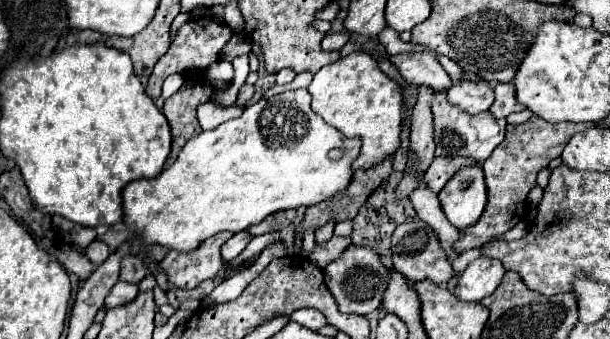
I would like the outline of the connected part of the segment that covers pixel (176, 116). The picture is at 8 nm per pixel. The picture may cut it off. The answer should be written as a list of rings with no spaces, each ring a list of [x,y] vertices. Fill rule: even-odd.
[[[183,84],[171,98],[165,100],[163,106],[163,114],[169,120],[171,126],[171,156],[169,162],[173,162],[179,154],[179,150],[183,148],[183,144],[187,142],[187,138],[197,132],[197,106],[203,102],[209,102],[211,98],[211,88],[207,88],[205,84]]]

